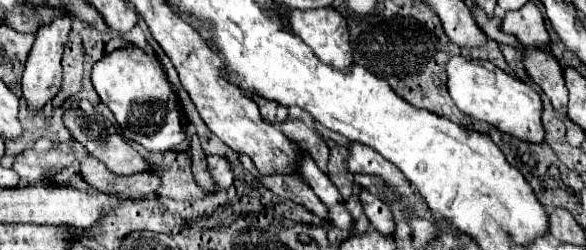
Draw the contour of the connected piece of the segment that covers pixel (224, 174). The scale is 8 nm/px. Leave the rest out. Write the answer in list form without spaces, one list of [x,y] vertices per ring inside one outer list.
[[[207,155],[207,163],[209,163],[211,177],[215,179],[215,183],[217,183],[221,189],[227,189],[227,187],[233,185],[233,169],[231,169],[231,163],[229,163],[227,157]]]

